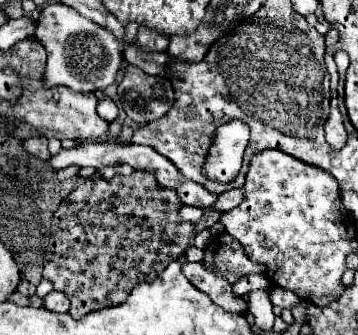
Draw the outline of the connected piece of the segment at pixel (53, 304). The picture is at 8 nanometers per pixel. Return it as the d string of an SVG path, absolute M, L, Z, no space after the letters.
M52 291L44 297L44 307L46 309L52 309L52 311L58 311L58 313L66 313L70 303L68 303L68 297L60 291Z

